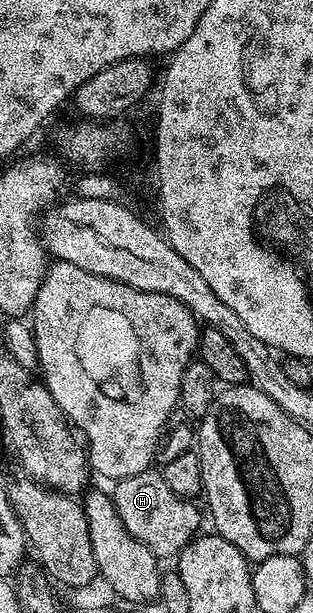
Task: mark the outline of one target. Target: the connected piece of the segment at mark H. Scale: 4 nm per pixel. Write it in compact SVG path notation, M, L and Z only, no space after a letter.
M149 469L134 477L126 477L113 487L116 488L111 488L110 494L118 509L118 517L122 517L122 525L130 537L142 541L142 545L146 545L146 549L161 561L179 556L182 548L191 543L201 530L197 504L170 493L170 485L166 485L159 470Z

